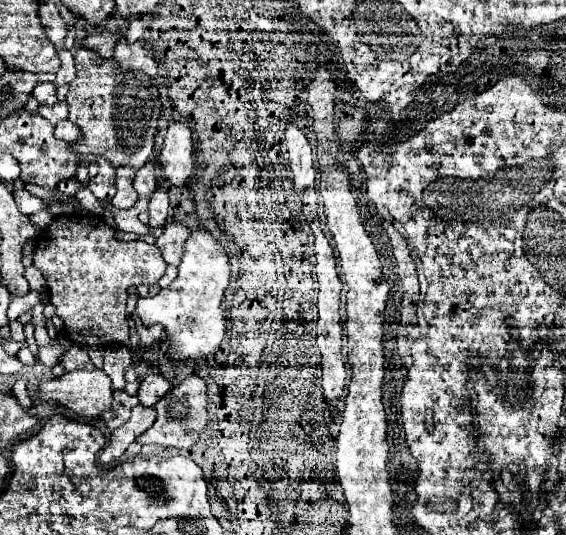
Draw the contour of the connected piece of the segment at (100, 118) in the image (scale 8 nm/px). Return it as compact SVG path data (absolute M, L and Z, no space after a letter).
M78 49L74 61L76 77L66 95L70 107L68 121L80 127L84 141L72 145L72 149L84 155L102 155L114 167L128 165L140 169L152 155L162 109L154 79L146 73L122 73L114 59L102 59L90 49Z

